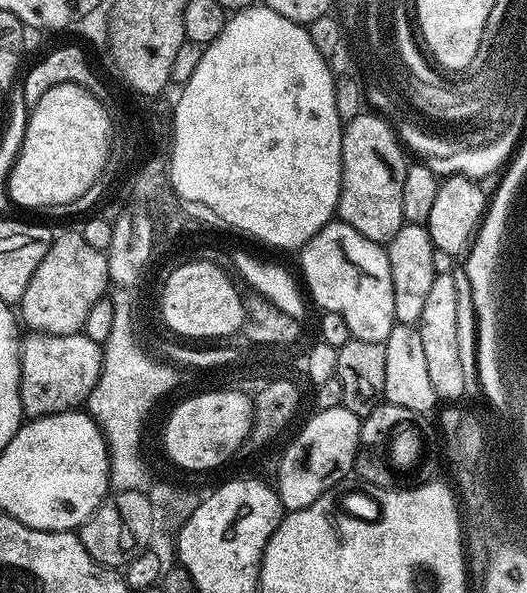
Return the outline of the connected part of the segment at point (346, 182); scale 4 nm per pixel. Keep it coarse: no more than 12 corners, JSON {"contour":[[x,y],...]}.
{"contour":[[343,125],[338,220],[386,243],[404,225],[387,125]]}

